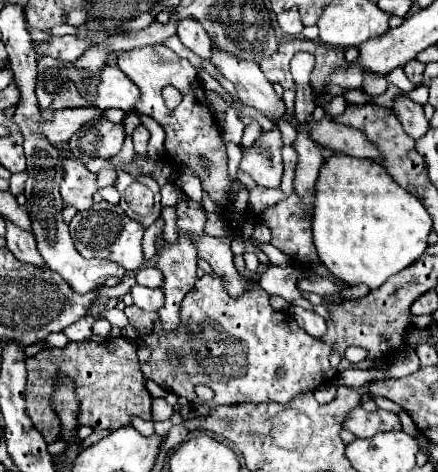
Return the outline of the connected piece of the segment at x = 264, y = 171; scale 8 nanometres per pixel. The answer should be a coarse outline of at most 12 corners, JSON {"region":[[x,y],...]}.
{"region":[[281,133],[263,135],[245,149],[239,171],[261,187],[279,187]]}

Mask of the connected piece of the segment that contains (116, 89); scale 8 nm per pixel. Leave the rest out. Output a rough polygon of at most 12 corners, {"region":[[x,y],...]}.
{"region":[[119,67],[101,71],[99,109],[131,111],[141,99],[139,87]]}

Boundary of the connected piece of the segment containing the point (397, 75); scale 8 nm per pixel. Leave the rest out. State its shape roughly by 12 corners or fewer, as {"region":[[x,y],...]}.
{"region":[[399,67],[387,75],[387,81],[405,91],[413,91],[417,85],[407,79]]}

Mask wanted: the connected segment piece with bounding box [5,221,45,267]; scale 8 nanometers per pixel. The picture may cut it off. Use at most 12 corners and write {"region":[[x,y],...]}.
{"region":[[7,221],[7,249],[23,263],[45,267],[35,237]]}

